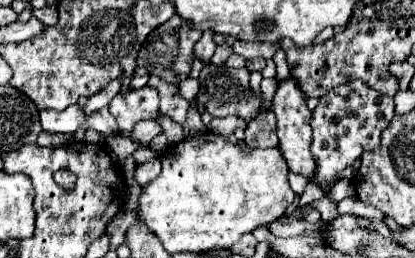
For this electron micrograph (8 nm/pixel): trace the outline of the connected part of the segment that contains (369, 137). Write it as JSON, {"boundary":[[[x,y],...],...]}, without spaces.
{"boundary":[[[354,80],[330,90],[330,94],[320,98],[320,104],[312,112],[312,154],[316,158],[316,182],[324,184],[342,172],[350,162],[362,156],[364,150],[374,150],[380,144],[382,130],[390,124],[394,116],[394,98],[384,96],[368,88],[362,80]]]}

